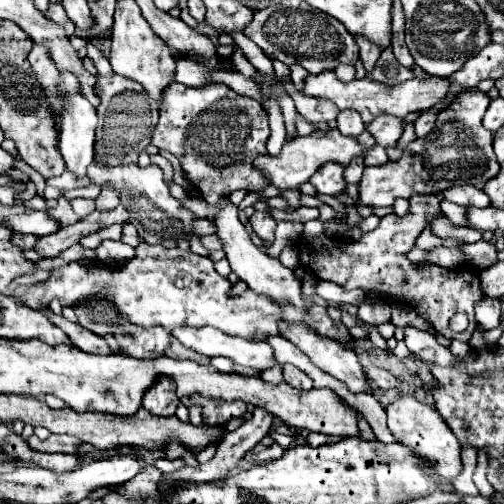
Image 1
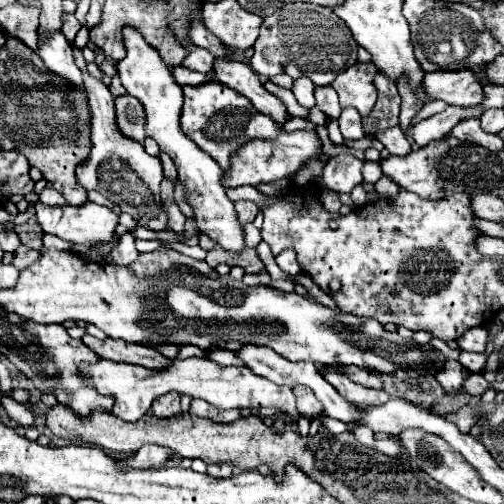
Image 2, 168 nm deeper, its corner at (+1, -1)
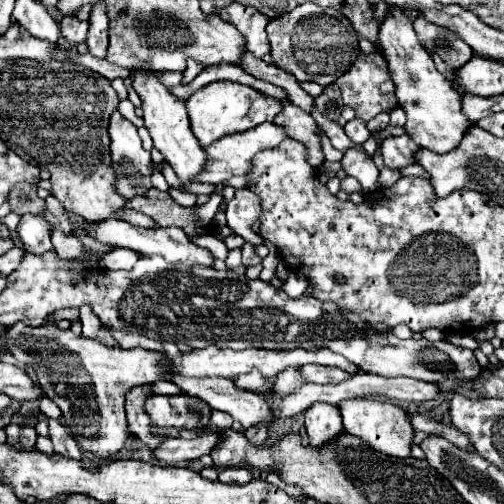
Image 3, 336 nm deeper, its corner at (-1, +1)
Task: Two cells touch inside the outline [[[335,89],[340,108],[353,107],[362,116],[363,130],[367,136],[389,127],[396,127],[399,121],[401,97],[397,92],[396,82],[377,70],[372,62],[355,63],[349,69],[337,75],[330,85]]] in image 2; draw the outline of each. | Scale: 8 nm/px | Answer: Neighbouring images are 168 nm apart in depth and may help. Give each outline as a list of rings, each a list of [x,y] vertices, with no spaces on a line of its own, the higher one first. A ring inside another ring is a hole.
[[[358,62],[351,65],[346,71],[339,73],[330,86],[338,95],[340,108],[353,107],[362,117],[369,115],[378,98],[377,89],[373,86],[375,74],[377,74],[377,67],[372,62]]]
[[[377,70],[373,86],[377,89],[378,98],[369,115],[362,117],[363,130],[367,136],[389,127],[396,127],[399,121],[401,97],[397,92],[396,82]]]

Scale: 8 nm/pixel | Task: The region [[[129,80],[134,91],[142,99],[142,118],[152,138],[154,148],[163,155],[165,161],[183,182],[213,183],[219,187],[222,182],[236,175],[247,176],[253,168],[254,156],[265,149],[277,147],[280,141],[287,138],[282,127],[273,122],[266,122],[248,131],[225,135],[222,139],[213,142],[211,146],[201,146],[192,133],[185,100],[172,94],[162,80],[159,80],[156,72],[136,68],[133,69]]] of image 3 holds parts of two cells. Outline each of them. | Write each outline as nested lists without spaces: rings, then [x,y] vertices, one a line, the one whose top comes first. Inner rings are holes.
[[[133,69],[129,80],[134,91],[142,99],[142,118],[152,138],[154,148],[163,155],[165,161],[183,182],[194,181],[195,175],[202,172],[206,164],[207,154],[192,133],[185,100],[172,94],[162,80],[159,80],[158,74],[152,70]]]
[[[273,122],[263,123],[254,129],[248,129],[248,131],[225,135],[222,139],[213,142],[211,146],[202,146],[203,151],[207,154],[206,164],[202,172],[195,175],[194,181],[213,183],[219,187],[222,185],[222,182],[236,175],[247,176],[247,173],[250,173],[250,169],[253,168],[254,156],[258,155],[259,152],[265,151],[265,149],[277,147],[280,141],[286,140],[286,138],[285,130]]]

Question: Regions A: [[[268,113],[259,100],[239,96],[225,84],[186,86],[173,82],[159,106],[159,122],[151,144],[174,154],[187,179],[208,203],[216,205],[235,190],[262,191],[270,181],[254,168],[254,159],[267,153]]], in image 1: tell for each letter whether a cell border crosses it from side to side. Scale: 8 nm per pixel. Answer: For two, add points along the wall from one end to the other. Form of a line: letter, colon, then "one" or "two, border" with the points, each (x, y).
A: one

